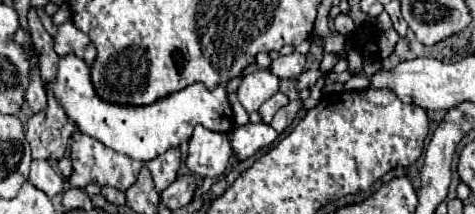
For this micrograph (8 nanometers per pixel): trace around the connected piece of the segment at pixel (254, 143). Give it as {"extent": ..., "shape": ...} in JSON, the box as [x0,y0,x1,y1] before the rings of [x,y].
{"extent":[230,121,278,161],"shape":[[[260,121],[260,123],[246,123],[238,127],[238,131],[234,131],[234,135],[230,137],[230,143],[236,151],[236,157],[244,161],[246,157],[254,155],[258,149],[270,145],[276,137],[278,137],[276,129]]]}

